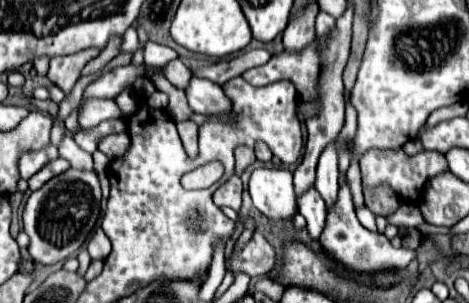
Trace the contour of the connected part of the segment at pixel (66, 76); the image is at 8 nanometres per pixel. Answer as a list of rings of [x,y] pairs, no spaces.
[[[88,48],[88,50],[80,50],[76,54],[70,56],[58,56],[50,60],[50,70],[48,70],[48,80],[52,84],[56,84],[58,88],[62,88],[64,94],[68,94],[72,90],[72,86],[76,84],[76,80],[82,74],[82,68],[100,54],[98,48]]]

